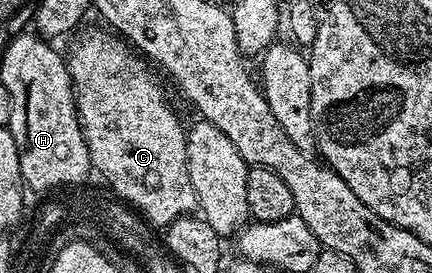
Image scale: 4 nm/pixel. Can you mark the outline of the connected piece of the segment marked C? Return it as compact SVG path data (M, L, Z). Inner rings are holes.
M81 30L71 40L72 48L66 51L68 72L76 92L80 128L93 168L102 170L113 192L125 204L135 208L153 228L164 229L169 223L191 216L197 210L194 185L190 185L190 169L186 169L186 127L180 124L179 117L164 100L164 91L156 84L155 77L144 68L145 60L131 46L126 45L121 36L111 30L103 30Z

